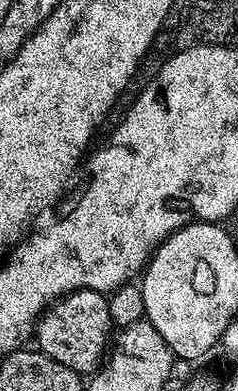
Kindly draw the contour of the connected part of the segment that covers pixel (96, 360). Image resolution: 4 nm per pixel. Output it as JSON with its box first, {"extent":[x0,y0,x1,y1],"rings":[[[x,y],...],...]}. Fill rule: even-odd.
{"extent":[35,289,114,375],"rings":[[[77,289],[61,300],[54,301],[42,313],[35,330],[36,348],[51,359],[55,359],[55,363],[63,363],[63,367],[71,367],[71,371],[92,375],[97,372],[110,348],[114,329],[109,314],[108,296],[94,289]]]}

